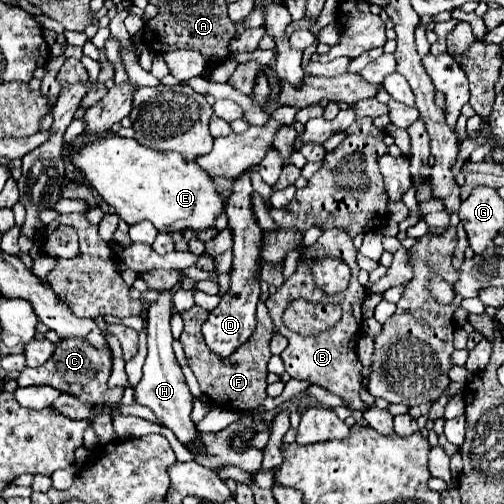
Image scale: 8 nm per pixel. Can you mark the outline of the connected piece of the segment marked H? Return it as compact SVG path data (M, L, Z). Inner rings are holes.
M162 290L158 300L150 304L146 328L148 328L148 356L144 364L144 376L140 384L134 388L134 400L142 406L148 406L166 428L170 428L180 442L196 442L198 450L204 452L198 432L194 428L194 422L190 418L192 412L192 394L186 386L182 368L176 362L176 356L172 352L172 332L170 332L170 316L172 316L172 290Z

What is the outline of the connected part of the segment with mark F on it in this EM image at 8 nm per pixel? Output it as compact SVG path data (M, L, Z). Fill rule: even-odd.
M264 302L258 304L258 324L254 334L250 336L250 340L246 344L242 344L228 360L216 360L216 356L212 356L212 352L208 352L208 346L204 344L200 326L204 322L204 318L208 316L208 312L200 306L192 306L190 310L180 312L182 320L184 320L184 332L180 336L180 342L184 346L184 354L188 360L188 366L192 368L192 372L198 378L200 390L202 394L218 408L226 408L226 410L234 410L234 412L248 412L260 406L260 402L268 396L266 394L266 376L268 376L268 360L270 360L270 340L272 336L278 332L272 318L268 316L268 310L264 306Z

